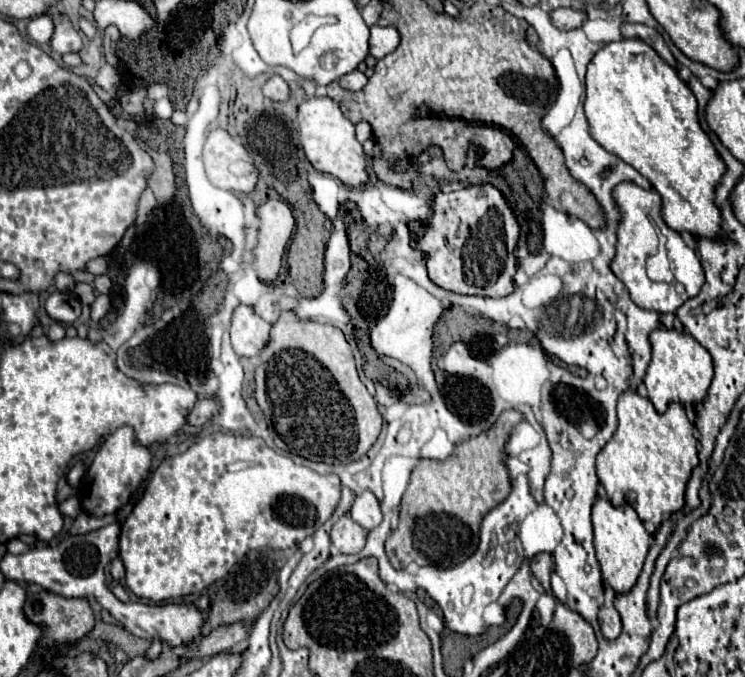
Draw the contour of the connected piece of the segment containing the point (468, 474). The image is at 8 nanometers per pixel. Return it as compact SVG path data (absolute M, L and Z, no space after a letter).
M514 409L504 411L498 421L486 429L486 433L456 443L450 457L442 461L418 461L402 497L398 527L386 539L386 555L396 569L406 567L408 563L446 569L476 551L482 517L510 493L510 477L504 465L504 445L512 427L522 419L522 413Z

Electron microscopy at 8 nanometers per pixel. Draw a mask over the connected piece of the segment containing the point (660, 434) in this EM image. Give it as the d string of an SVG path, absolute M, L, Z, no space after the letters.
M636 391L618 397L618 429L596 455L598 479L614 505L630 503L642 521L654 521L658 527L662 513L684 507L686 481L696 465L698 439L682 405L670 403L666 413L658 413L650 399Z

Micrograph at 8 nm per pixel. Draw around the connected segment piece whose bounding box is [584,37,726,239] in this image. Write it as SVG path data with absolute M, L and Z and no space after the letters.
M620 39L606 43L588 63L586 71L586 119L590 123L590 135L610 153L632 165L642 173L662 197L662 219L668 227L682 233L688 231L700 237L720 235L720 211L714 205L714 189L726 171L724 161L718 157L712 141L698 123L698 103L690 87L678 77L648 43L642 39Z

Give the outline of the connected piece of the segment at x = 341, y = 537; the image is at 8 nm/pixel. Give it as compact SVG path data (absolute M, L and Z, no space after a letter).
M342 515L330 531L330 541L340 553L358 553L366 543L366 529L362 529L348 515Z

